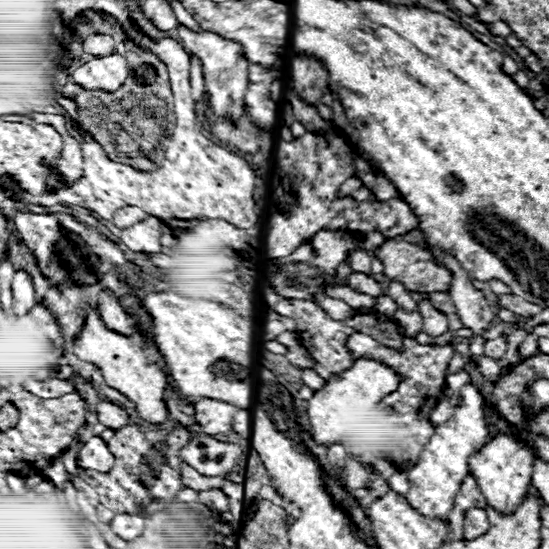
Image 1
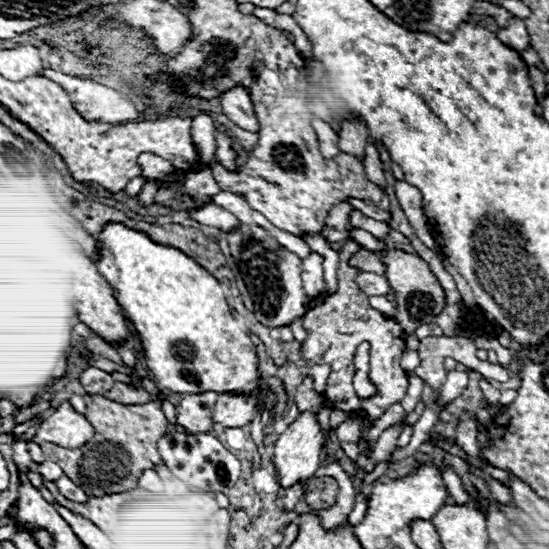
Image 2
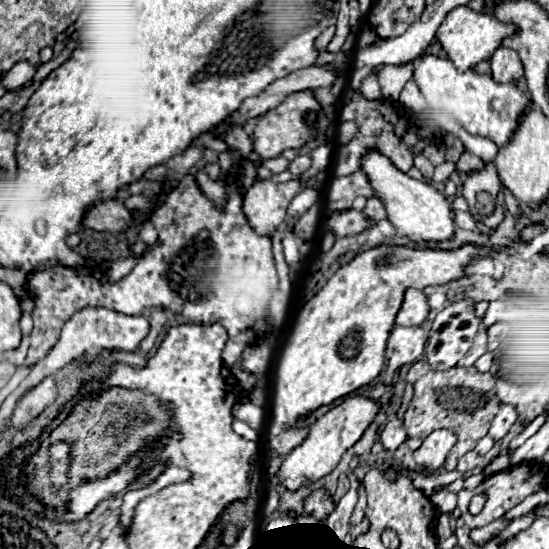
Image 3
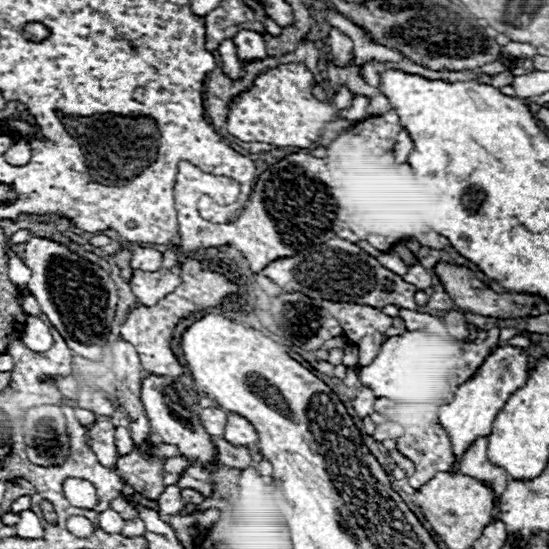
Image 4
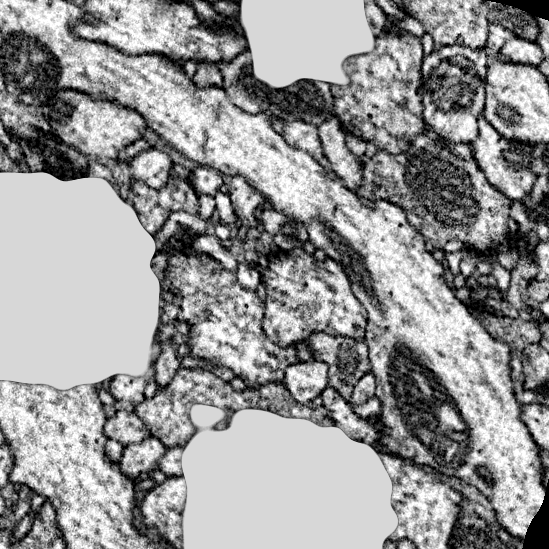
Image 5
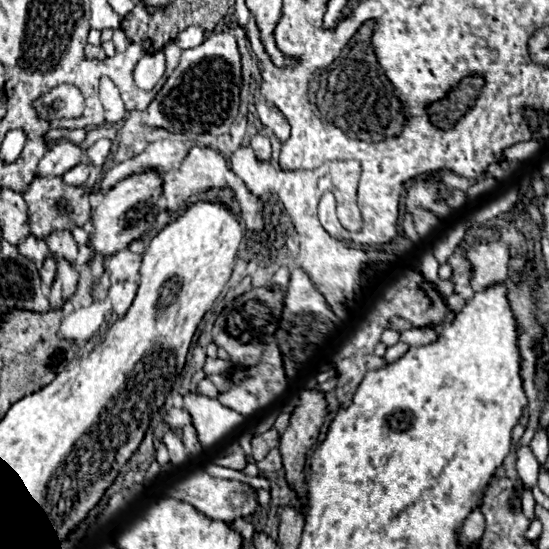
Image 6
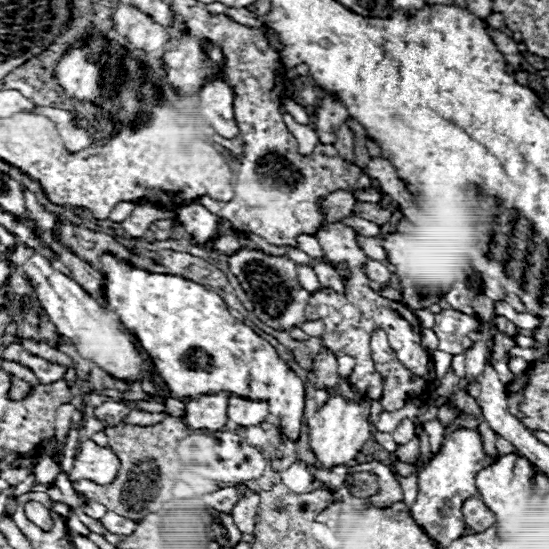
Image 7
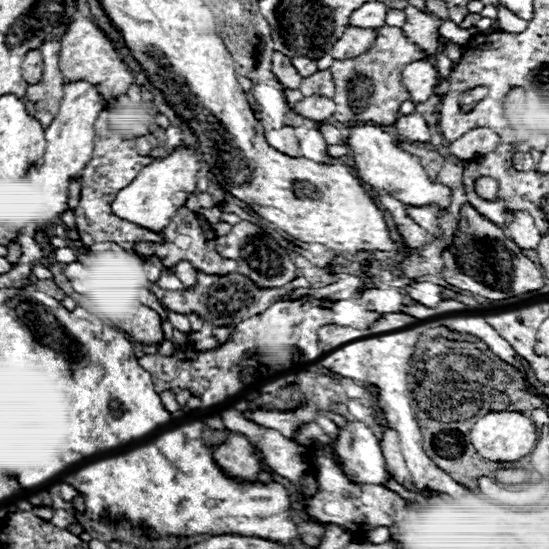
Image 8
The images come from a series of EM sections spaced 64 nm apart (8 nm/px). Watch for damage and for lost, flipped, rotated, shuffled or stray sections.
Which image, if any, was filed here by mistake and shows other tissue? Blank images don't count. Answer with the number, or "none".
5

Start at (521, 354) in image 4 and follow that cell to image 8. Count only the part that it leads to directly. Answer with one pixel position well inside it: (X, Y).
(69, 134)

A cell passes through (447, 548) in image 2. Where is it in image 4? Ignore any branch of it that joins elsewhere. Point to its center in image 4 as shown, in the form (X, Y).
(523, 438)

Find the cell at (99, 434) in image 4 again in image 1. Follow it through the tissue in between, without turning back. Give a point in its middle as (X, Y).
(94, 456)

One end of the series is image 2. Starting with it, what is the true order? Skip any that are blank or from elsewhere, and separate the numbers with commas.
2, 7, 3, 1, 8, 6, 4

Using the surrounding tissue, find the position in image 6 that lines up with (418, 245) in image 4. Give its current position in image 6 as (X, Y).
(333, 381)

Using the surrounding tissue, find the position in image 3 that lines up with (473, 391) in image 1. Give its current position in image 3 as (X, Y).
(392, 61)

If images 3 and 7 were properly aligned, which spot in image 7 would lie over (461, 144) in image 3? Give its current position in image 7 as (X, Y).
(413, 465)

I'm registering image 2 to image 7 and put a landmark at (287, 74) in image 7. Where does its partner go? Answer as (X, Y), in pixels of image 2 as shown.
(310, 73)

